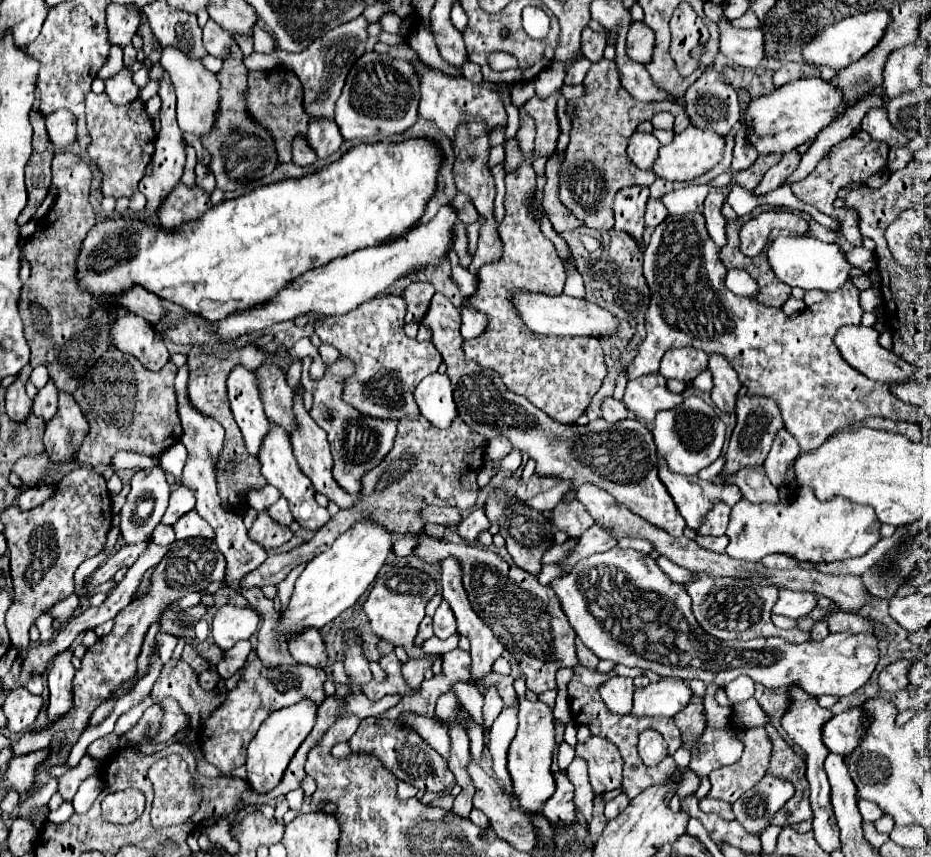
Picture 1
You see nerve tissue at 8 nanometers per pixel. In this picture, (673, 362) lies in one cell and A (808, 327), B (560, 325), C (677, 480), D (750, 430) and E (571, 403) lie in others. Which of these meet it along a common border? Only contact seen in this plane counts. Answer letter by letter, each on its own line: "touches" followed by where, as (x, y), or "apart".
A: touches (679, 348)
B: apart
C: apart
D: apart
E: apart

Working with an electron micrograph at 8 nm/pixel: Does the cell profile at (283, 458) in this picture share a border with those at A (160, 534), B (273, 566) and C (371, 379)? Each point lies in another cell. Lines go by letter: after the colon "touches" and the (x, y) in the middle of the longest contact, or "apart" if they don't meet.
A: apart
B: touches (324, 525)
C: apart

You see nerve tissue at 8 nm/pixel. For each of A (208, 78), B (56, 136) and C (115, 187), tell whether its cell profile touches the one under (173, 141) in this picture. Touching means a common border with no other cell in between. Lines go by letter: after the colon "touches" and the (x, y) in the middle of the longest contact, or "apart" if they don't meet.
A: touches (175, 100)
B: apart
C: touches (153, 147)

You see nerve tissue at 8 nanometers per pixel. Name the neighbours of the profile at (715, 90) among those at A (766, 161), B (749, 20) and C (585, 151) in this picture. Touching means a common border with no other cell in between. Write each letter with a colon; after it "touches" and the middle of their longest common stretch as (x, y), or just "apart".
A: apart
B: apart
C: touches (686, 114)

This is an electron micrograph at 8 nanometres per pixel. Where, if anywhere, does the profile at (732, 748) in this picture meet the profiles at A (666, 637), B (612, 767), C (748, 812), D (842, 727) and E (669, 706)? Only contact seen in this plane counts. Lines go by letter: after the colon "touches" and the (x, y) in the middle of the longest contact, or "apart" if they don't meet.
A: apart
B: apart
C: apart
D: apart
E: apart

